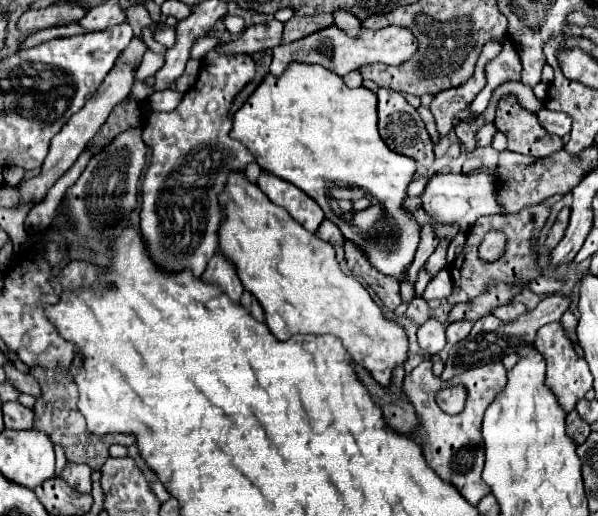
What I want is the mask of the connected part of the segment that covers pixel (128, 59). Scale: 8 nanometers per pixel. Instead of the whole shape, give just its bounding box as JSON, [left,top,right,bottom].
[19,36,147,204]

